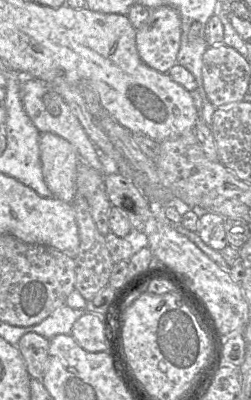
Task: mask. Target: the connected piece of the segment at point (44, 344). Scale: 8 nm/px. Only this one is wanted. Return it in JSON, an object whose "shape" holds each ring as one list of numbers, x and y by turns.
{"shape":[[29,332,21,337,17,347,31,378,42,381,49,367,50,339]]}

